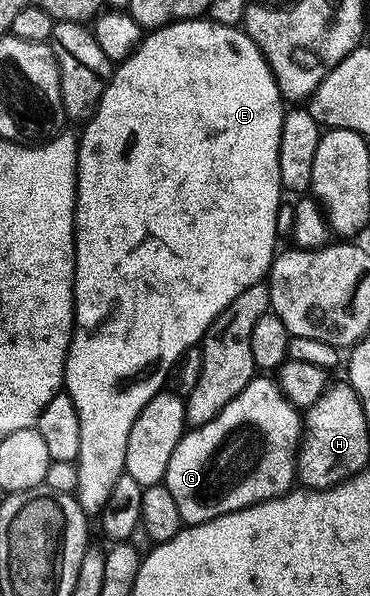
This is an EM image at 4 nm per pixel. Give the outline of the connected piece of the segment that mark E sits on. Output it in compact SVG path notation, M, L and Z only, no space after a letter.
M199 17L196 19L179 19L176 23L167 23L165 27L153 28L149 33L143 34L141 43L132 52L132 54L122 60L113 68L110 83L104 89L104 93L100 97L100 105L94 111L94 116L85 124L86 127L80 131L80 142L78 144L78 200L76 201L76 209L74 210L74 256L77 265L74 270L75 275L75 330L71 339L71 346L67 356L66 363L66 382L64 384L65 394L72 397L72 401L76 405L76 411L81 419L81 447L80 453L76 460L80 468L80 484L76 493L78 504L82 506L82 510L87 516L94 517L101 512L102 507L108 501L108 493L112 493L112 485L116 485L117 479L121 475L126 474L126 454L128 453L128 435L132 433L132 425L142 410L146 408L148 403L158 395L158 392L167 386L168 380L171 378L172 372L178 365L179 359L186 354L187 351L197 348L205 339L207 331L213 326L215 319L223 314L226 306L232 301L236 301L236 297L240 297L240 293L244 293L245 287L251 287L257 283L263 282L264 276L267 274L268 265L274 262L276 248L274 242L279 242L280 236L277 233L277 215L279 208L283 206L284 188L280 181L280 131L282 122L287 113L284 104L284 96L278 87L277 80L274 79L274 73L266 59L262 56L260 49L252 40L246 36L245 30L238 27L229 27L223 23L216 23L209 17Z

